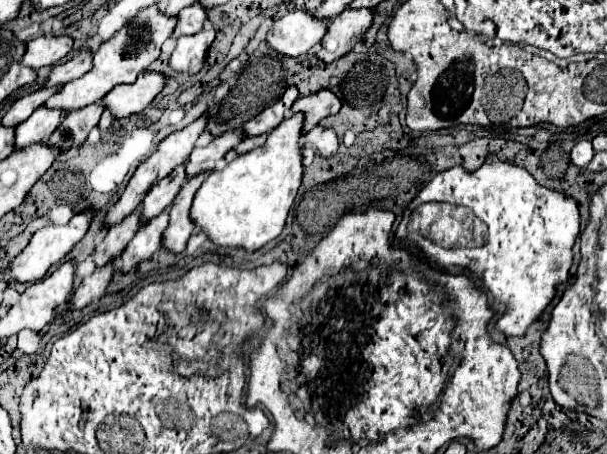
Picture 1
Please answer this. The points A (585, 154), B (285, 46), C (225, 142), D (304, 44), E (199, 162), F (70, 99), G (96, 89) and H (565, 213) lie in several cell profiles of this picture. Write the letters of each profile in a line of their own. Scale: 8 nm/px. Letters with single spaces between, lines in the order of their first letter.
A
B D
C E
F G
H

